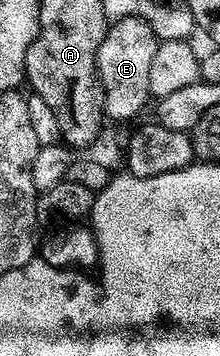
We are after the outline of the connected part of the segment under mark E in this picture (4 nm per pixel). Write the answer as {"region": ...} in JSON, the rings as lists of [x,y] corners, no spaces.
{"region":[[[123,16],[109,27],[102,38],[102,46],[98,46],[96,55],[96,74],[100,78],[100,87],[104,93],[104,110],[109,121],[132,120],[150,100],[150,62],[154,62],[157,46],[156,35],[143,16]]]}

